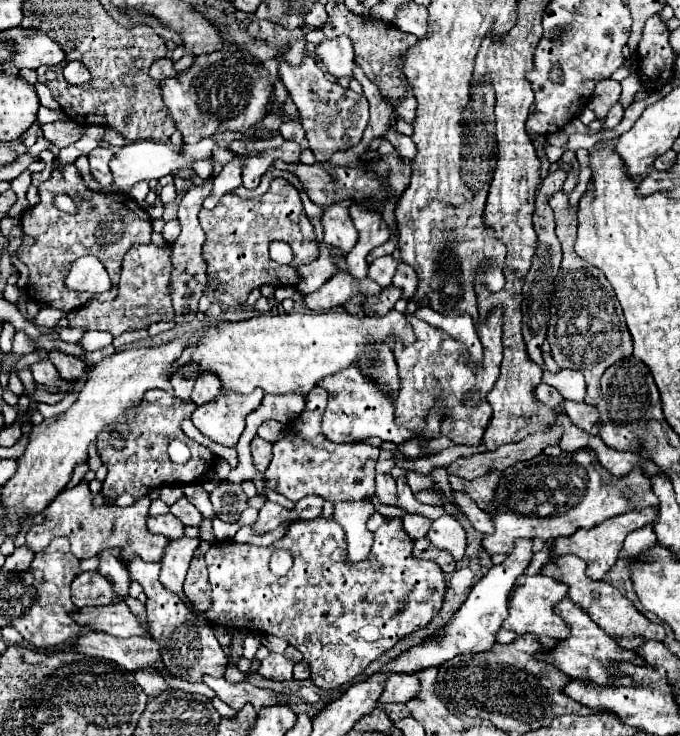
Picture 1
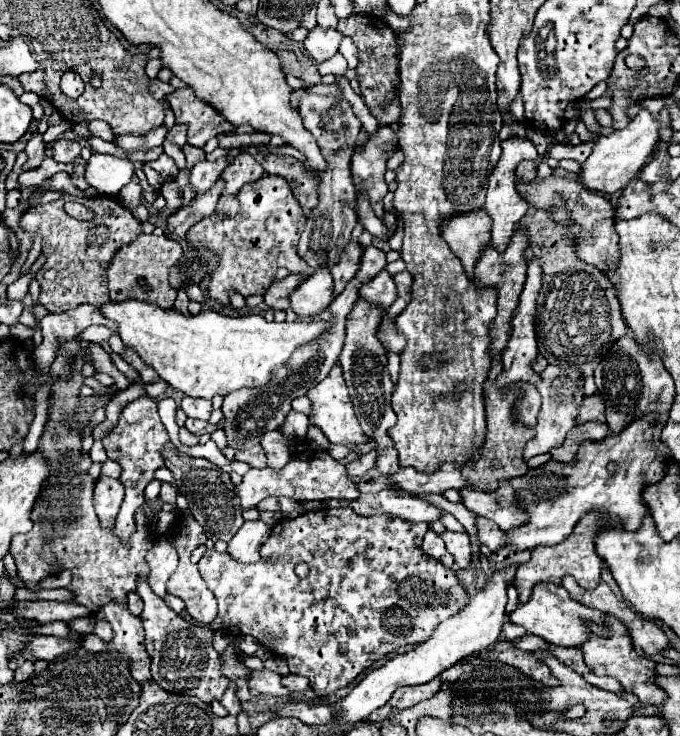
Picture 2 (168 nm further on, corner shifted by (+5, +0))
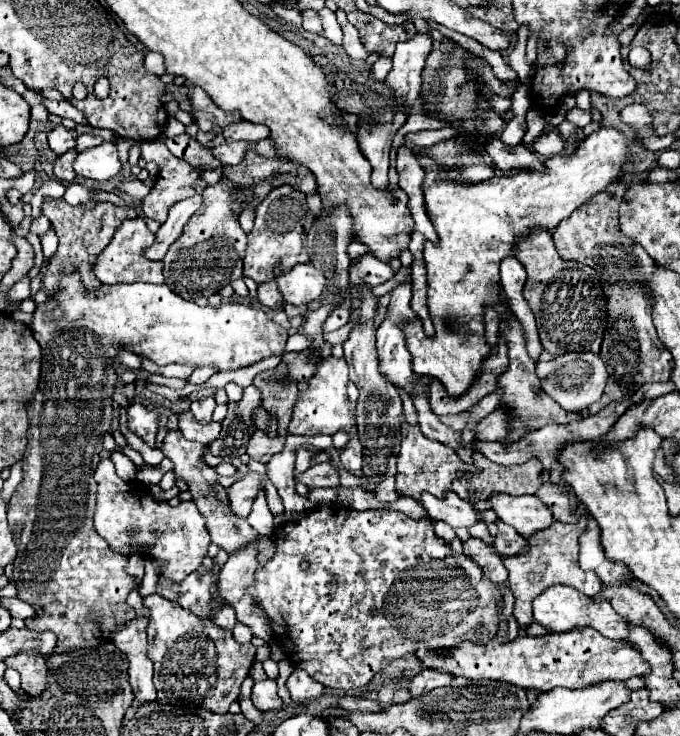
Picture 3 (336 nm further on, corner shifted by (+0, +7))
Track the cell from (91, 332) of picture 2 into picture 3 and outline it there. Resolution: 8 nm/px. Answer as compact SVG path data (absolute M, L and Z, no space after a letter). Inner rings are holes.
M118 348L116 358L118 358L126 368L130 368L130 370L140 370L140 358L138 358L132 350L128 350L128 348Z

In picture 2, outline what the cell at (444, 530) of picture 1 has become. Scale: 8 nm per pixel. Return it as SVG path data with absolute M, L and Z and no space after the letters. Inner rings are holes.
M445 531L443 541L447 545L447 551L455 557L455 563L459 569L469 569L471 565L471 547L469 547L469 535L467 533L453 533Z

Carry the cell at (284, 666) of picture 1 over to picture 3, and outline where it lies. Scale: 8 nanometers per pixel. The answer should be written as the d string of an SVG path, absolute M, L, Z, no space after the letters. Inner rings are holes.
M266 678L262 682L256 682L252 688L252 702L258 710L266 712L266 710L276 710L282 708L282 700L278 696L278 688L276 688L276 680Z

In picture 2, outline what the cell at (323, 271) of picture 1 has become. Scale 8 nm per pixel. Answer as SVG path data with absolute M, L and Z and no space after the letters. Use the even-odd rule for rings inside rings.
M289 275L281 281L275 281L273 285L269 285L269 289L263 293L263 301L271 307L271 309L289 309L289 293L303 281L303 277L299 275Z

